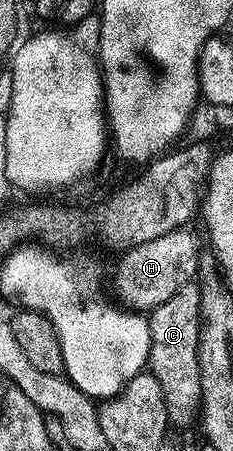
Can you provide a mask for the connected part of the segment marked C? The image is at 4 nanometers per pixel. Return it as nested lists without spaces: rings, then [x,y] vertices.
[[[190,281],[166,304],[158,304],[151,311],[148,318],[150,328],[150,352],[148,353],[147,369],[162,384],[164,399],[168,405],[169,415],[184,418],[192,409],[197,409],[201,403],[200,389],[202,376],[200,375],[200,361],[198,348],[200,347],[200,313],[202,312],[202,296],[199,285]]]

